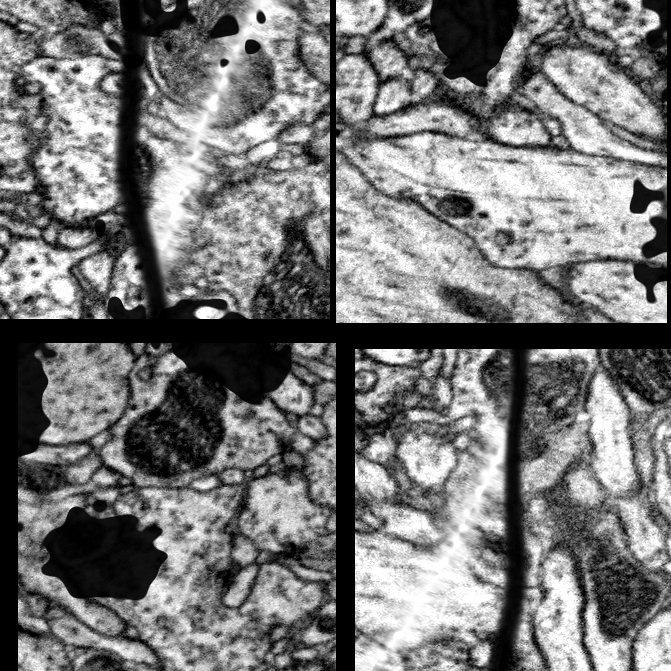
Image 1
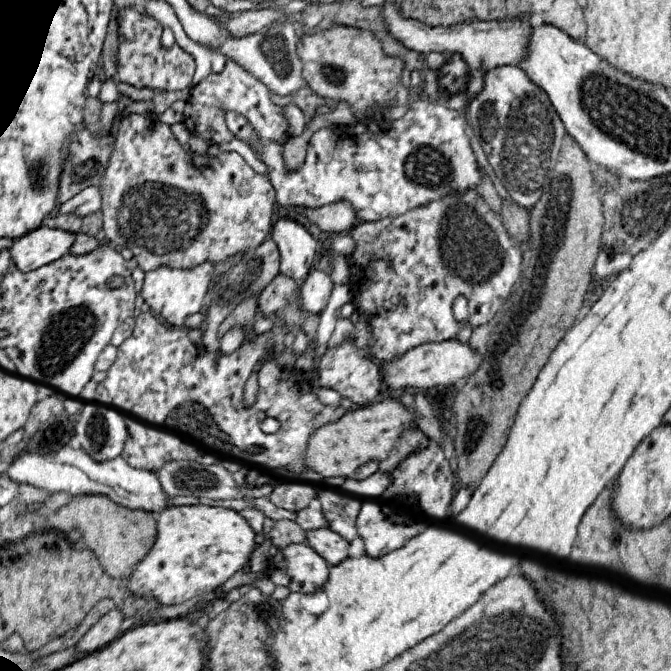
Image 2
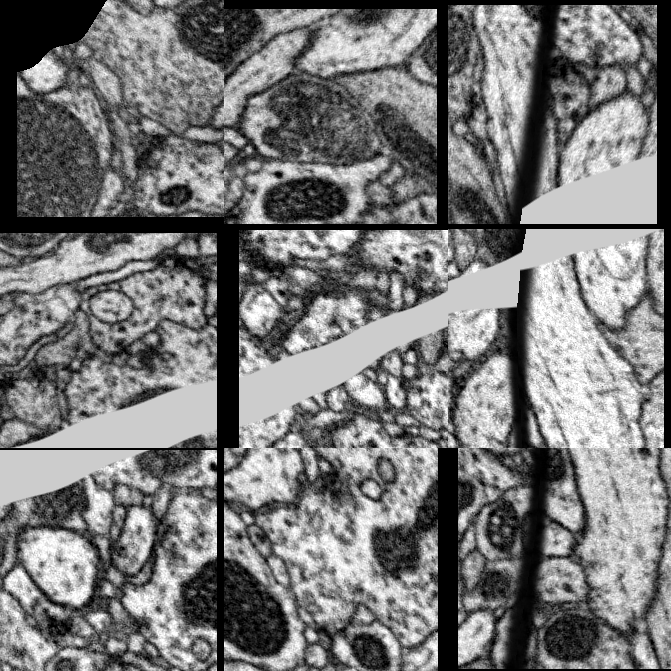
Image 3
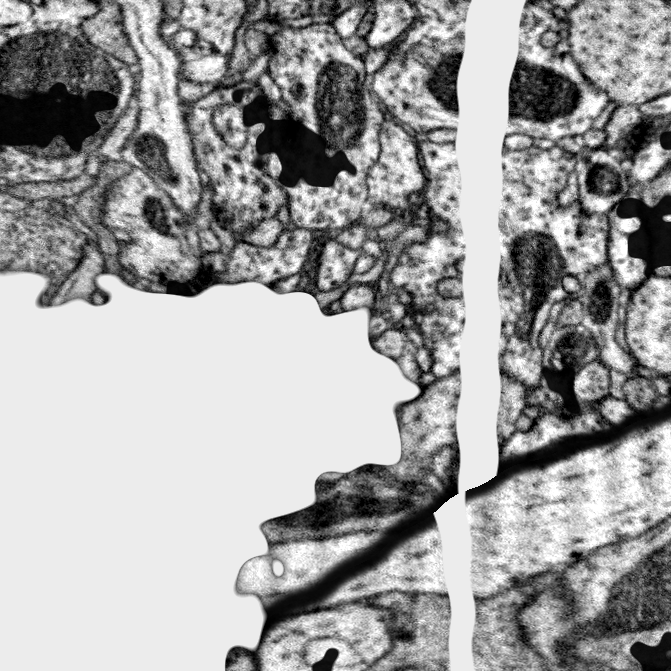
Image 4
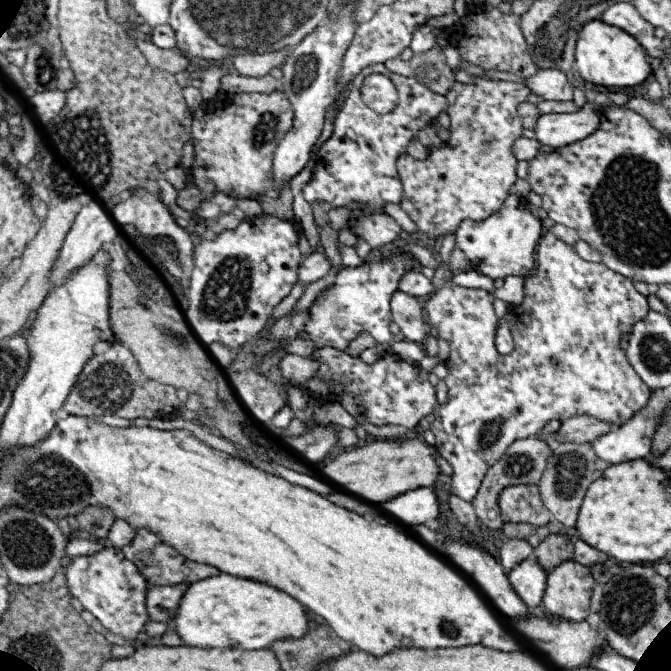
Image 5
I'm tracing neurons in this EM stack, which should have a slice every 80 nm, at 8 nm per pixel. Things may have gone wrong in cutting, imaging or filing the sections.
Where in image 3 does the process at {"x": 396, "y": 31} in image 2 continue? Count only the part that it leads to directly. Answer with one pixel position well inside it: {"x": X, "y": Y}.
{"x": 271, "y": 64}

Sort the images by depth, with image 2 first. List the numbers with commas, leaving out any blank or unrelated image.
2, 4, 3, 5, 1

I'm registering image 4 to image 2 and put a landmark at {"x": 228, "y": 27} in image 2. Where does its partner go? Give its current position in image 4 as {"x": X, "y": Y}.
{"x": 144, "y": 99}

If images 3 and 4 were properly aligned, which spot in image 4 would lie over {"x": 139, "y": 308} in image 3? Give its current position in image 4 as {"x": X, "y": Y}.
{"x": 247, "y": 151}

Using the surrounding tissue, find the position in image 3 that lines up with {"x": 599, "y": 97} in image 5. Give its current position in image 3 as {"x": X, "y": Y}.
{"x": 105, "y": 563}

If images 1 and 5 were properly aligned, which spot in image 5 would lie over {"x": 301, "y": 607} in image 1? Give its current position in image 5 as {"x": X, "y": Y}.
{"x": 440, "y": 316}

